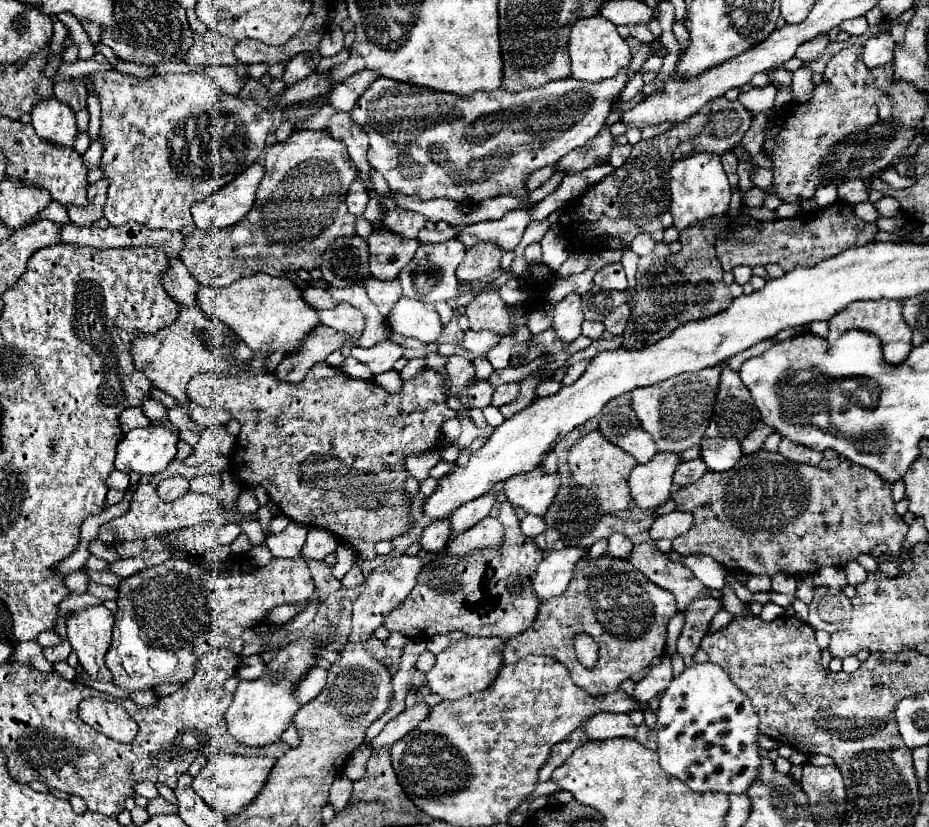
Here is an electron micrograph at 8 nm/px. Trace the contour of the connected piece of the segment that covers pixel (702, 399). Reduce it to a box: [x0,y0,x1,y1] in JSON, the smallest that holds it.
[631,366,721,454]

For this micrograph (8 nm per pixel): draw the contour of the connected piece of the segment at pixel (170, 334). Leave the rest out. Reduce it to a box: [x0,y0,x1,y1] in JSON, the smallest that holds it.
[129,304,253,404]

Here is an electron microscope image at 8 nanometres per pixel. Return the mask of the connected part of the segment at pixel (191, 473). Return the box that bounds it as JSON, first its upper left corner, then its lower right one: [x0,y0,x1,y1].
[167,462,199,478]

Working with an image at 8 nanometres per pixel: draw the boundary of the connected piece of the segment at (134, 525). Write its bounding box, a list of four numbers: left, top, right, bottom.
[99,482,219,546]

